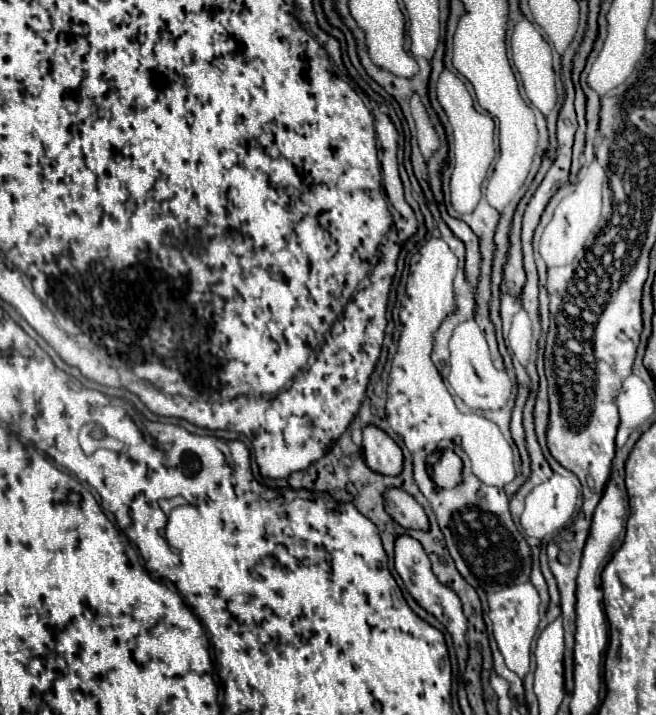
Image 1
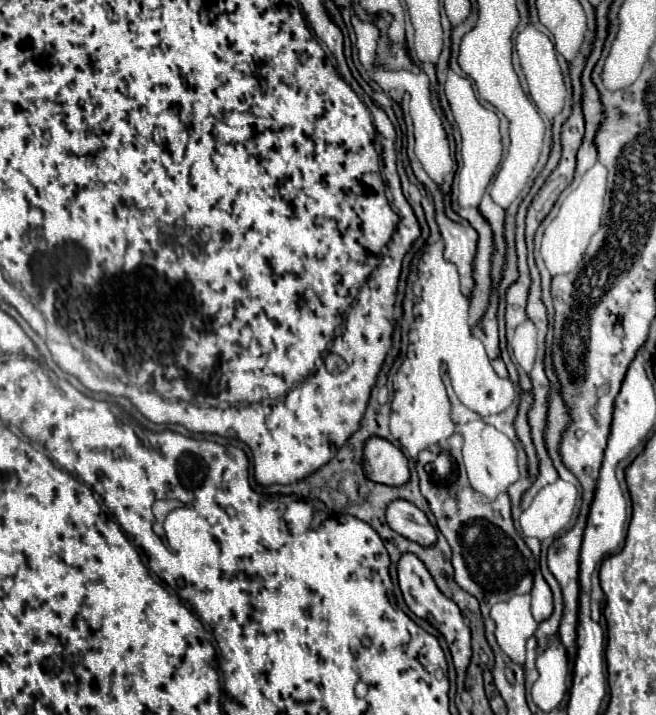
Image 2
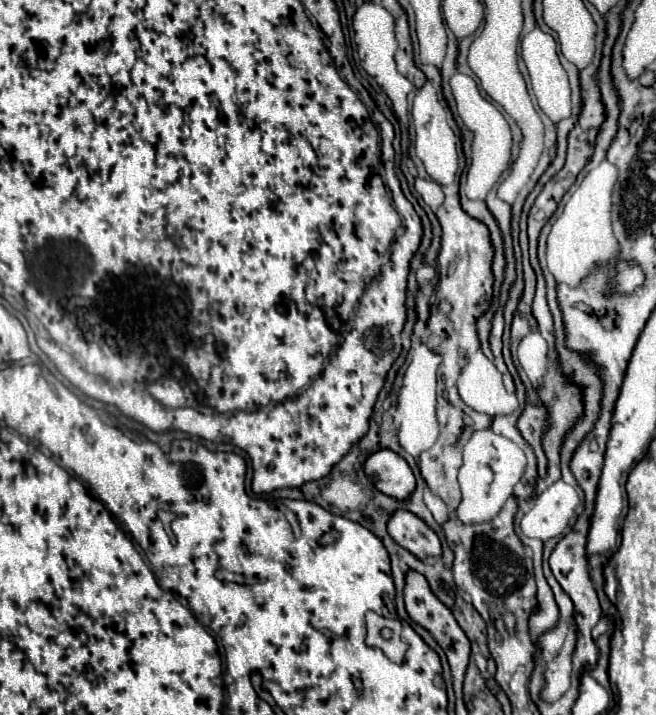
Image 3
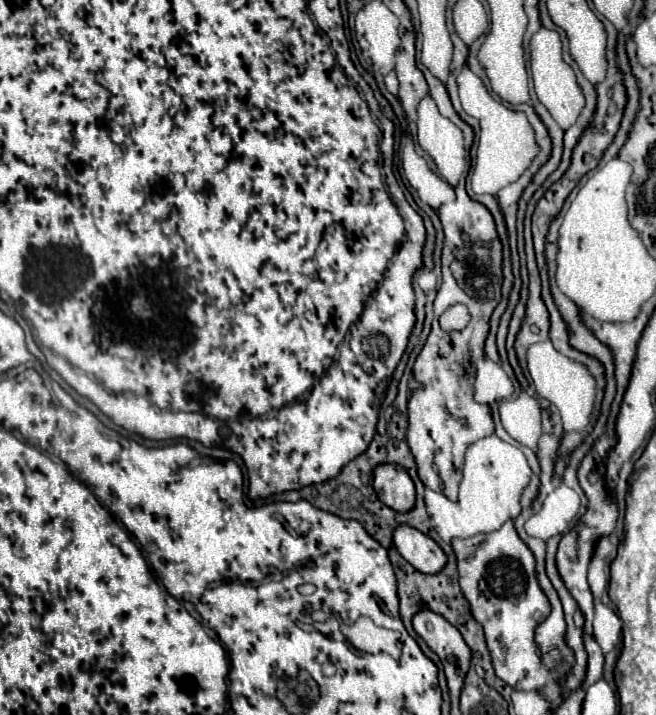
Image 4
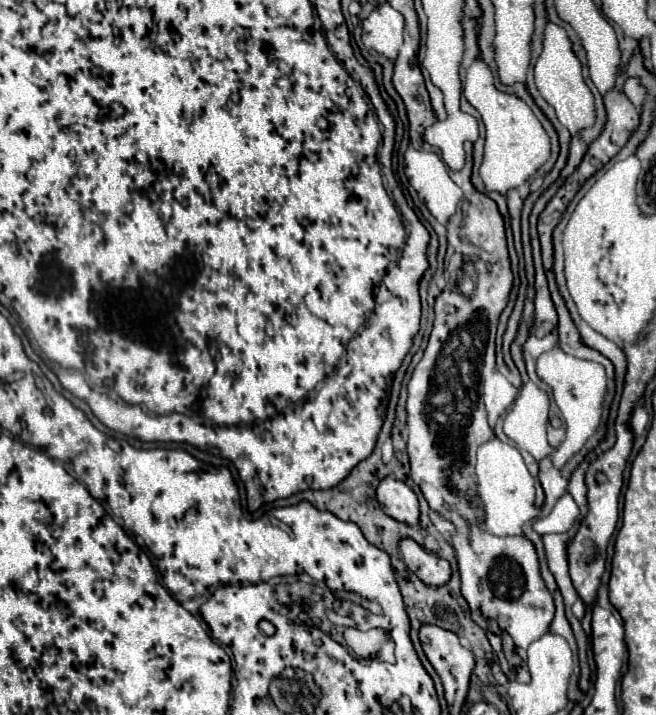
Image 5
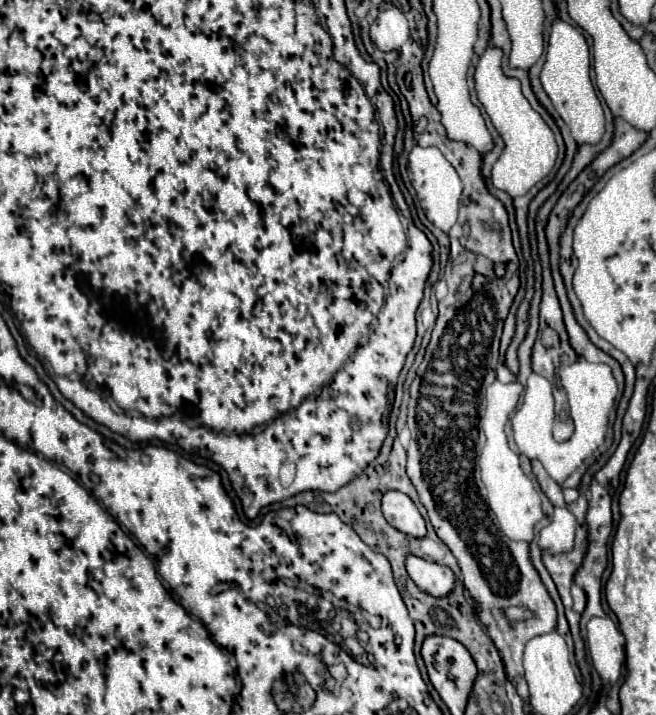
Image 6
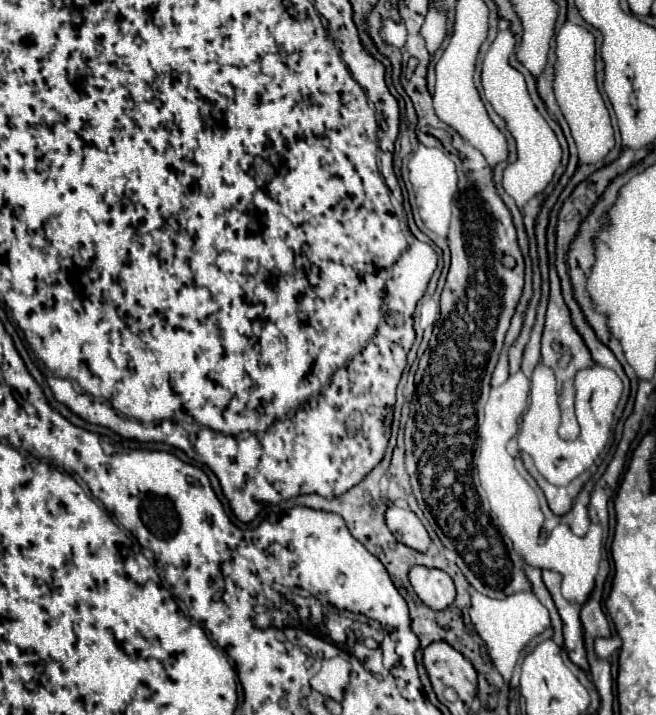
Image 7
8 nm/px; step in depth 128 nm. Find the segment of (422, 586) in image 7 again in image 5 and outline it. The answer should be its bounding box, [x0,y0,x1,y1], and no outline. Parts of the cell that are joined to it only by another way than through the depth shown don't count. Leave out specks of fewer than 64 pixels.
[400,538,450,586]

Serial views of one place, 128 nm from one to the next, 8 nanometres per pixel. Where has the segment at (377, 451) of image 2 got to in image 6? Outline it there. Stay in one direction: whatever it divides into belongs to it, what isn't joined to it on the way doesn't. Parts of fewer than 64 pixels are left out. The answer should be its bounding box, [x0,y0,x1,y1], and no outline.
[382,490,426,538]

